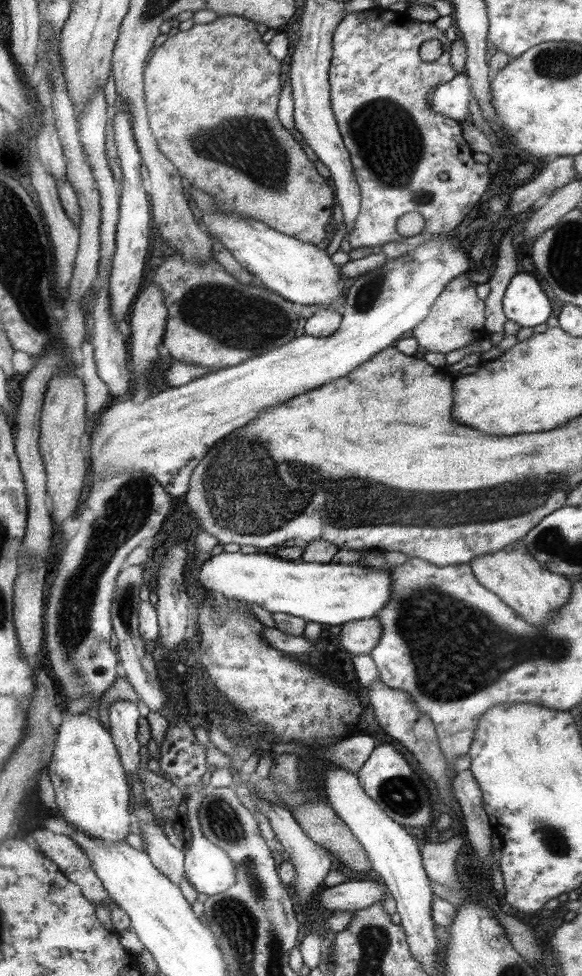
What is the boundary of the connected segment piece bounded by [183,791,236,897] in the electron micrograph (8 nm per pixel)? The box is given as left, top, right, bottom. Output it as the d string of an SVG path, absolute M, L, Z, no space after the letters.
M198 791L186 796L188 809L188 826L192 830L191 847L185 853L185 871L183 876L187 878L195 890L200 894L207 894L209 897L214 894L220 894L227 888L230 888L235 882L234 865L225 850L218 848L202 835L201 825L199 822L199 808L204 795Z

